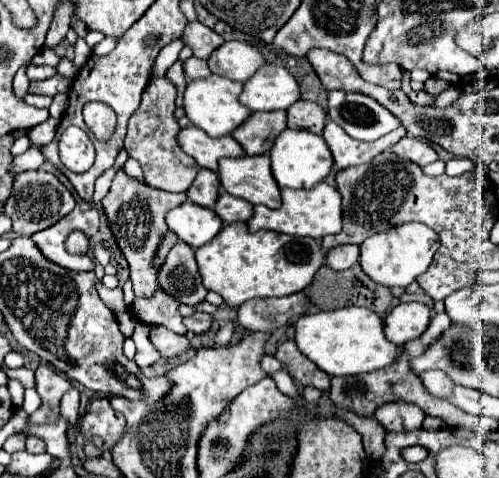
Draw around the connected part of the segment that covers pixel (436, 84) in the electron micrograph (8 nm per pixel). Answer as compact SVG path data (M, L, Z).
M431 76L424 85L425 91L432 95L439 95L450 86L450 83L435 76Z

